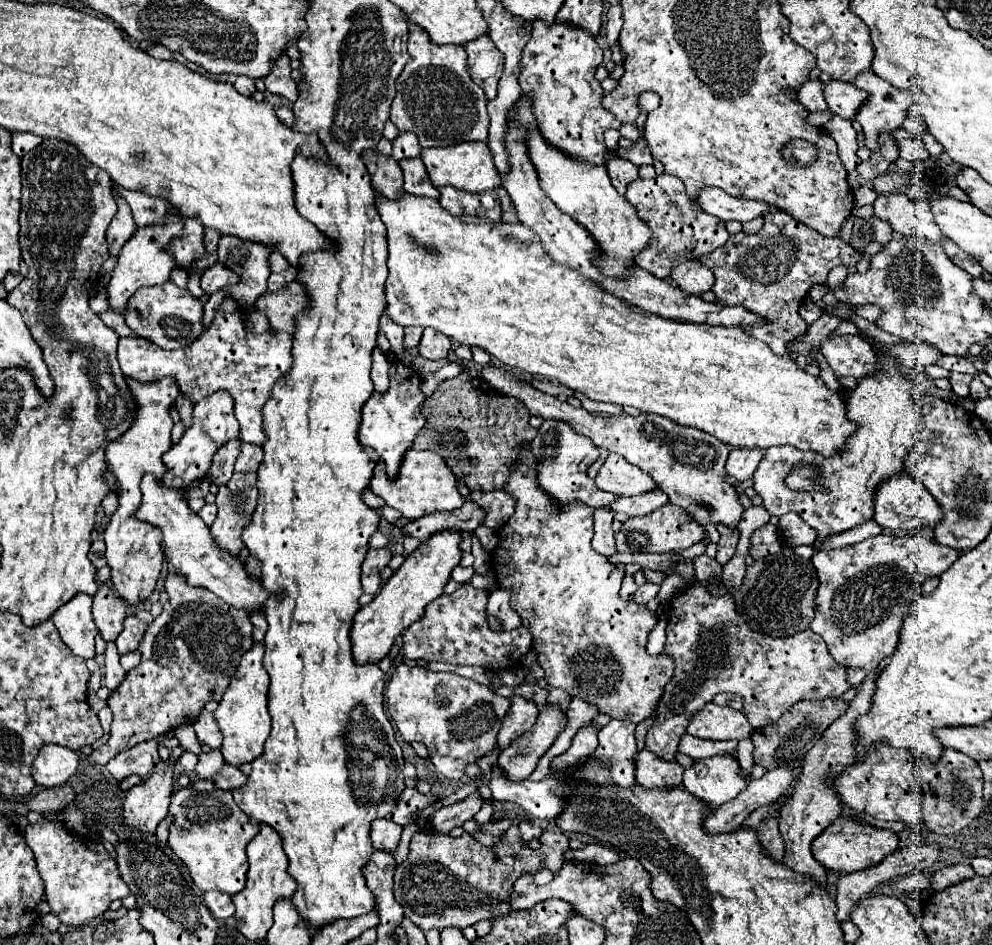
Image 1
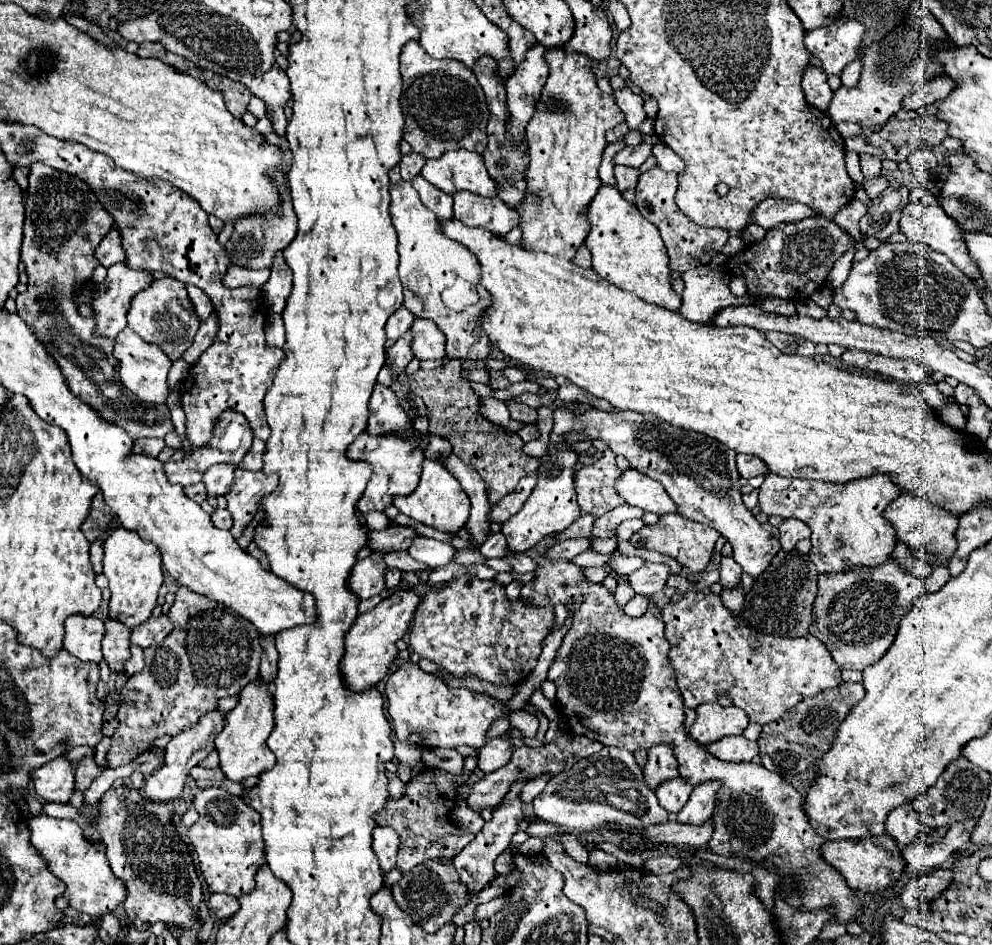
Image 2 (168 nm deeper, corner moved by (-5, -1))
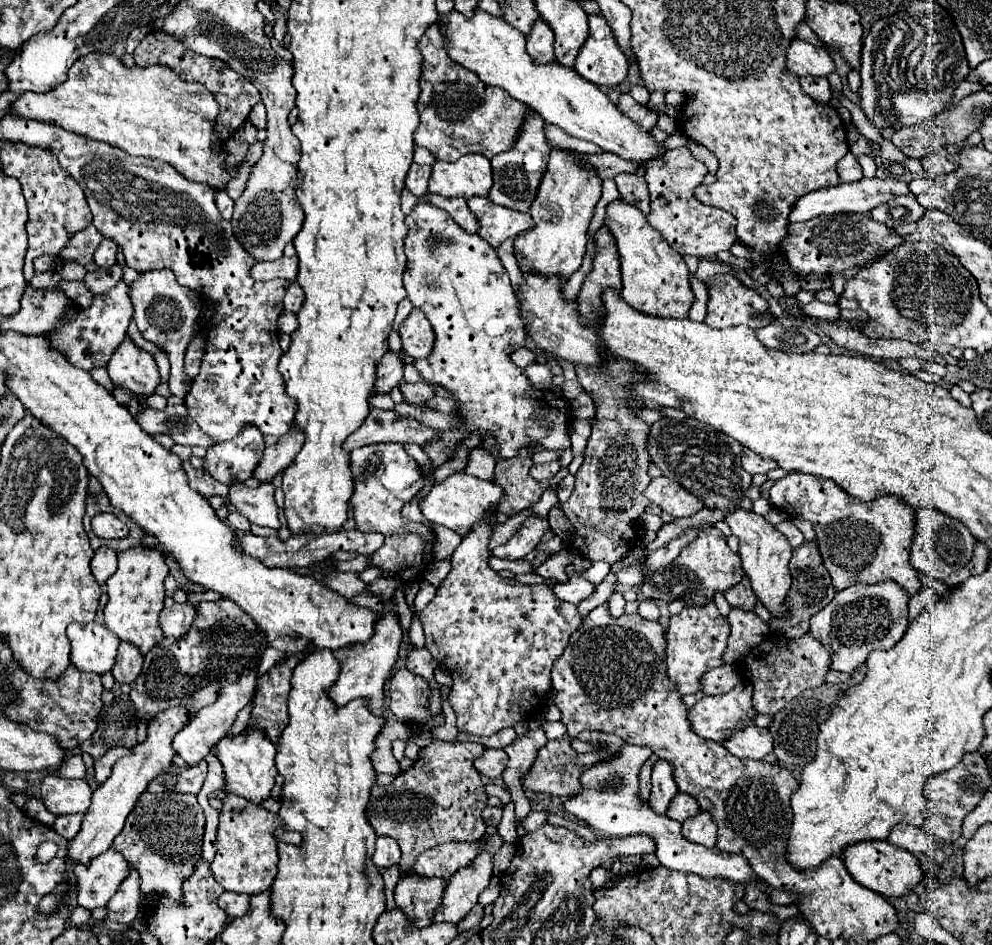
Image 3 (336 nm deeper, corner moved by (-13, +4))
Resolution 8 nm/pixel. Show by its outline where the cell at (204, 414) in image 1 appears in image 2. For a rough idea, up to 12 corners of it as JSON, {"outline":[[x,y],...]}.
{"outline":[[226,410],[210,442],[164,464],[172,484],[190,486],[214,464],[238,466],[254,440],[246,418]]}

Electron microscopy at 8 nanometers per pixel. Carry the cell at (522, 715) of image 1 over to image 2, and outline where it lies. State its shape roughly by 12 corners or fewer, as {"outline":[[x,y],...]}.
{"outline":[[494,738],[478,750],[478,768],[490,774],[508,764],[512,742]]}

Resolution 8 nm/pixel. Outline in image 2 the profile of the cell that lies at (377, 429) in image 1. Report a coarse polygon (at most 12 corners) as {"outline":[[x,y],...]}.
{"outline":[[362,432],[346,456],[372,466],[356,504],[384,510],[414,492],[424,448]]}

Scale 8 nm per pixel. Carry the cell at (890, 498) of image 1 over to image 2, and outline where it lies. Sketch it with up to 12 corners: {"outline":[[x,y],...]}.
{"outline":[[900,494],[886,508],[900,542],[948,566],[956,516]]}

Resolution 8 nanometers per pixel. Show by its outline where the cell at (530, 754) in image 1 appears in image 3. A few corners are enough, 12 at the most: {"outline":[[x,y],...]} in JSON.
{"outline":[[482,837],[478,857],[450,877],[434,921],[458,923],[492,879],[504,841]]}

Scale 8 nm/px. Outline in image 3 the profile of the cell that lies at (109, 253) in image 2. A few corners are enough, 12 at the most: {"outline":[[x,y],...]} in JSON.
{"outline":[[104,239],[94,253],[98,267],[116,263],[118,243]]}

